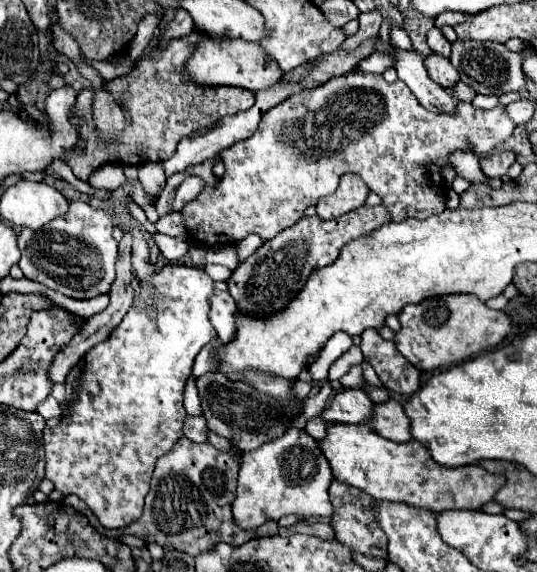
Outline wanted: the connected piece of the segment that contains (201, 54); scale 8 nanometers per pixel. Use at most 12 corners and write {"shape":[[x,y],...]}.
{"shape":[[201,37],[187,77],[259,91],[283,71],[259,43]]}

